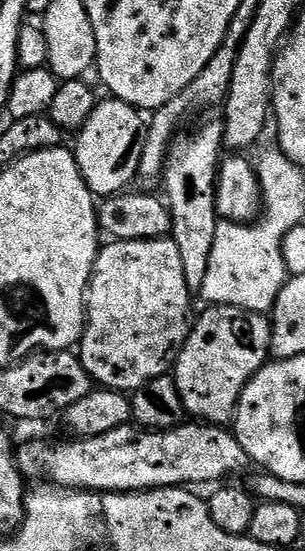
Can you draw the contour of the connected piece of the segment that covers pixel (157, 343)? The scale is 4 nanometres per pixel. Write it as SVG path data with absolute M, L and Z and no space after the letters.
M172 237L109 241L106 244L106 247L104 244L98 250L97 260L93 262L93 275L89 279L87 292L85 332L81 335L79 358L94 384L111 391L132 393L147 385L147 381L170 374L191 330L191 292L187 279L183 277L179 245L175 245Z

